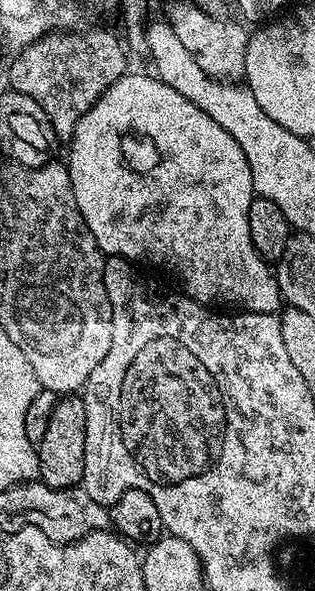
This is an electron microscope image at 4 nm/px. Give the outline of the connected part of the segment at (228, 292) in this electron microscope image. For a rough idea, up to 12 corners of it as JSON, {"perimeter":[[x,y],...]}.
{"perimeter":[[157,75],[76,122],[106,256],[200,304],[283,307],[240,142]]}

